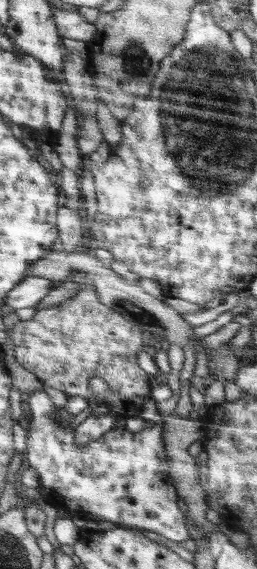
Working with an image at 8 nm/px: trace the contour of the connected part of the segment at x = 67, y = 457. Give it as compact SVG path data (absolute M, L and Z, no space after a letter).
M35 390L24 399L27 412L31 414L26 428L25 467L36 471L39 475L39 493L44 501L54 508L62 508L66 512L89 512L96 519L108 520L118 526L134 530L150 530L166 538L185 542L192 538L186 528L186 515L180 510L174 483L171 480L169 466L166 462L165 442L162 440L162 422L158 426L144 429L142 432L130 432L126 429L114 429L101 440L92 441L81 447L74 438L74 426L68 430L62 428L54 402L43 390Z

